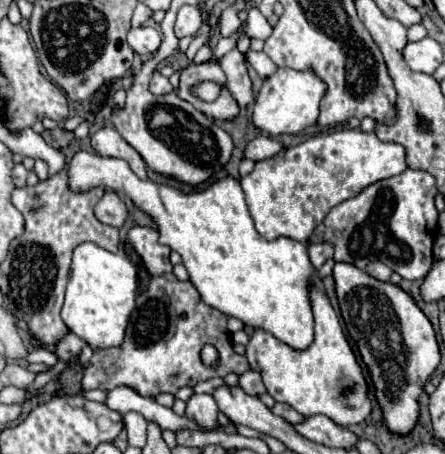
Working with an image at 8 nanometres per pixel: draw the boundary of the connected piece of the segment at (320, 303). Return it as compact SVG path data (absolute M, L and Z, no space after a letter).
M311 284L309 286L311 310L315 316L315 340L305 350L295 350L273 334L257 328L247 342L247 360L253 370L259 370L267 392L277 400L295 408L303 416L323 414L339 426L351 426L363 422L371 414L369 384L363 376L361 364L347 342L339 318L327 298L327 294Z

